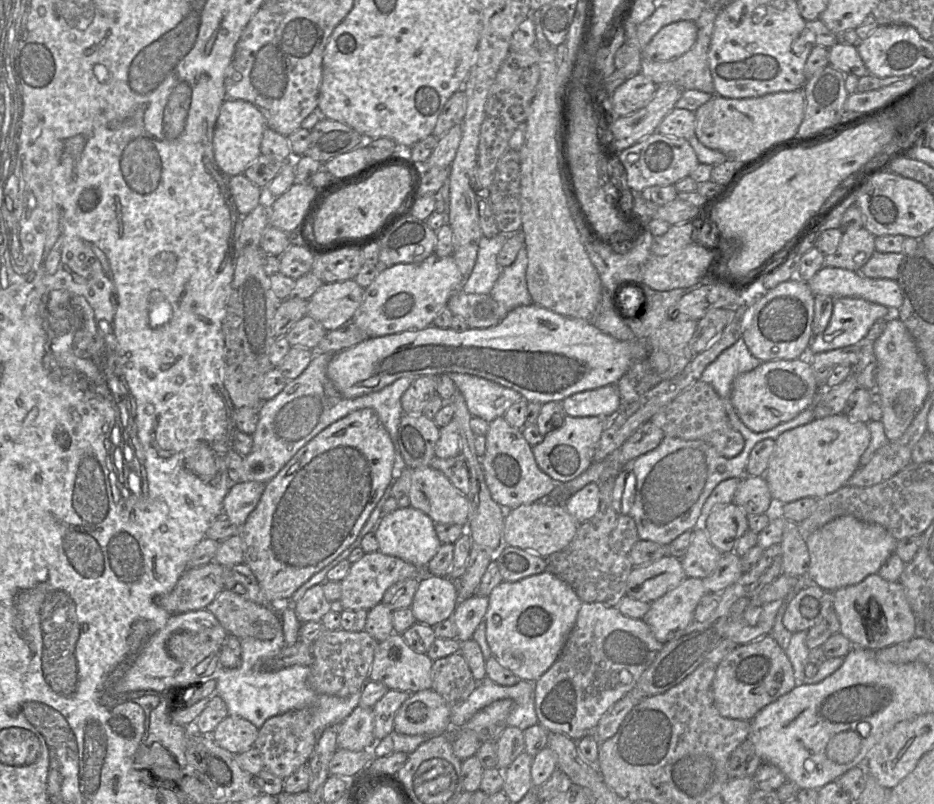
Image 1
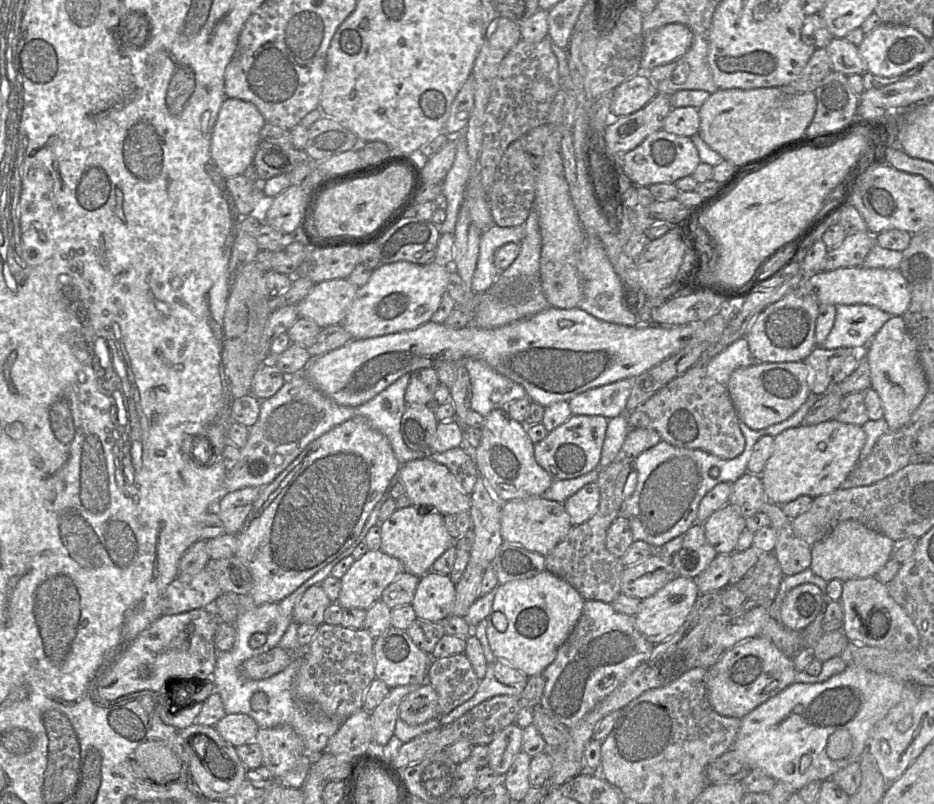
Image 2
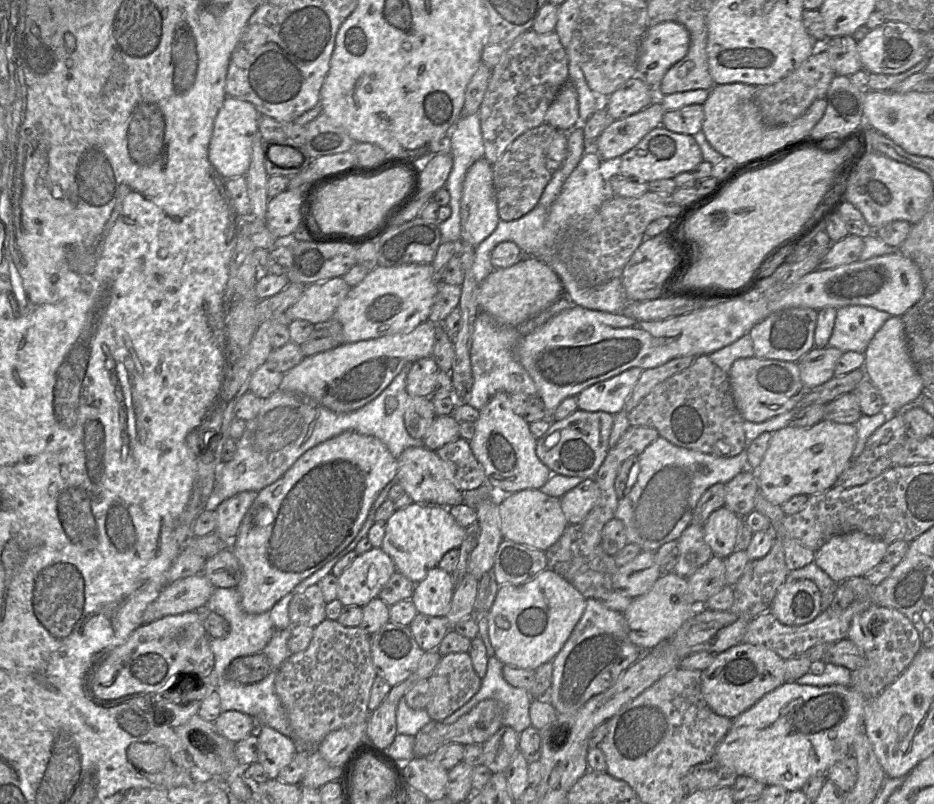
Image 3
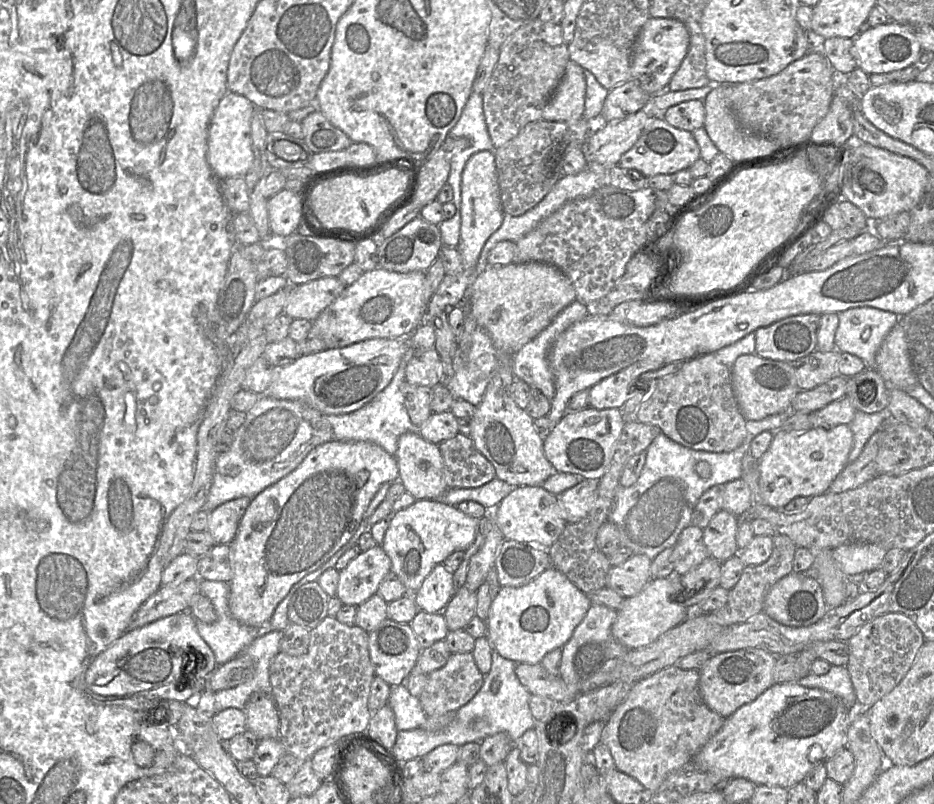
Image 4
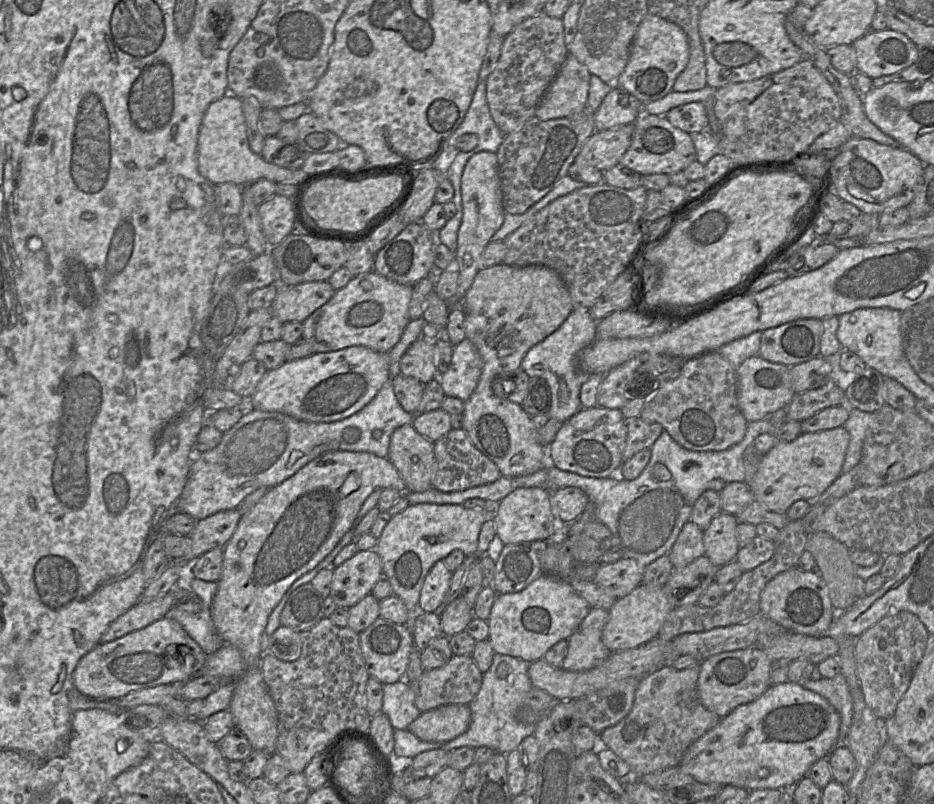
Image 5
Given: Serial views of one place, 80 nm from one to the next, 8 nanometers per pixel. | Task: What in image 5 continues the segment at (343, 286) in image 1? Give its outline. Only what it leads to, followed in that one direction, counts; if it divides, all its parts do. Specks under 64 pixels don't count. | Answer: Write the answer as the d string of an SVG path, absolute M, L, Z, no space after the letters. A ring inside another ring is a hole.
M312 281L294 286L281 286L271 309L283 323L301 321L326 304L335 289L328 281Z

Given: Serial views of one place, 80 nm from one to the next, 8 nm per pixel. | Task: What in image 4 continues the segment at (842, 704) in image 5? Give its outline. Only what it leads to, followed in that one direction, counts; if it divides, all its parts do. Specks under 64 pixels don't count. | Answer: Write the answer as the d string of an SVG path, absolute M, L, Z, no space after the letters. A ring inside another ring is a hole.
M831 666L824 675L807 674L797 681L801 686L825 690L837 696L851 709L856 703L856 696L847 666Z

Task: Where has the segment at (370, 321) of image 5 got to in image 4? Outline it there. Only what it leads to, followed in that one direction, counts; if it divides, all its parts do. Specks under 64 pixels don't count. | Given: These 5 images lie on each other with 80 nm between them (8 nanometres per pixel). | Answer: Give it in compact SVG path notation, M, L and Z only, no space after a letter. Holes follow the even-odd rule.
M377 267L364 272L312 321L311 332L323 339L328 349L343 348L371 338L407 337L425 320L427 311L425 272L400 273Z

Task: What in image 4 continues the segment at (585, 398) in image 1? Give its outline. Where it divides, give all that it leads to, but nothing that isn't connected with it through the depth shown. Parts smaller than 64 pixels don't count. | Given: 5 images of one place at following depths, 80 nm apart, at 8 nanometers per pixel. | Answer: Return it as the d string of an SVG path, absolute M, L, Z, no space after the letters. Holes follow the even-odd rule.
M640 360L612 374L589 389L588 406L602 410L622 408L631 389L638 384L639 377L648 371L663 367L659 362Z

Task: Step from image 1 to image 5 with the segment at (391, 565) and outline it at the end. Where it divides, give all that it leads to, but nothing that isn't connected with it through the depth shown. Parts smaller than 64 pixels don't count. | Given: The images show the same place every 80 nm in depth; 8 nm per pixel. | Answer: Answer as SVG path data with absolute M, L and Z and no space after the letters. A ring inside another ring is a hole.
M375 549L358 551L340 566L334 567L331 583L331 596L338 607L352 607L365 596L372 594L372 590L382 574L381 558Z

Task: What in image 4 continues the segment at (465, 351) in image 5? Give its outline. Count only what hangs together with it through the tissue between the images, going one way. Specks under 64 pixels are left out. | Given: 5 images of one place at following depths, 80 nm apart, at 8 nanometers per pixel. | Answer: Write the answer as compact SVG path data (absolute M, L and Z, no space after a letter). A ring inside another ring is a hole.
M477 326L467 356L460 355L457 344L454 376L446 387L455 399L463 399L476 407L484 397L497 364L497 350L488 334Z

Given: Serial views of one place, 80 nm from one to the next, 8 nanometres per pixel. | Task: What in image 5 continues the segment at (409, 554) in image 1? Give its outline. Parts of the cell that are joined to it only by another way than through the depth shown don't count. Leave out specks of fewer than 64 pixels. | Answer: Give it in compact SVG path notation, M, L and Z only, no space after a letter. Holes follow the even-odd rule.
M463 504L410 505L394 515L384 528L375 550L381 558L383 573L387 575L393 593L407 608L405 625L412 631L412 636L416 618L422 612L419 597L427 573L437 561L444 560L454 550L461 550L466 556L475 554L481 527L486 521L493 520L495 505L491 504L490 509L468 509Z

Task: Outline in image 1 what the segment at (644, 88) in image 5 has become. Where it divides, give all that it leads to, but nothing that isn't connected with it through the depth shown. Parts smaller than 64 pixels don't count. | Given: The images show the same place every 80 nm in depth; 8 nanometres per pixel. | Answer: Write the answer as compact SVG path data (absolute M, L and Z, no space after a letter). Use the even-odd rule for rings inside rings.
M677 21L661 28L643 49L643 57L670 61L687 53L696 43L698 28L692 21Z

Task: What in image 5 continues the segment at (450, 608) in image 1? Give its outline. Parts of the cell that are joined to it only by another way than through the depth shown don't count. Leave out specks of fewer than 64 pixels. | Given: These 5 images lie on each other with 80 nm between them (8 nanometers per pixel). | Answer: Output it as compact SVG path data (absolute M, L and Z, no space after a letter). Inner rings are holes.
M443 560L437 561L427 573L420 592L421 611L439 612L445 605L445 597L449 591L453 572Z

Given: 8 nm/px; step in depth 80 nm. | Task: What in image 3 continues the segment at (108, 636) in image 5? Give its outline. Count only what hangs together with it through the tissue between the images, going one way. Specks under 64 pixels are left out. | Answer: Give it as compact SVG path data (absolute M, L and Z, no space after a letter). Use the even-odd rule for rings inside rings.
M202 573L167 583L157 599L146 608L142 622L149 624L165 616L207 607L214 588Z

